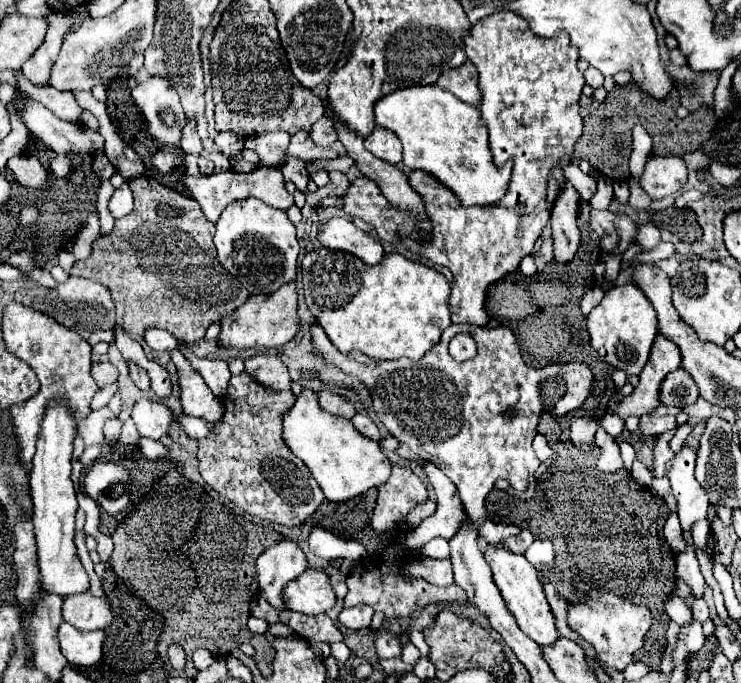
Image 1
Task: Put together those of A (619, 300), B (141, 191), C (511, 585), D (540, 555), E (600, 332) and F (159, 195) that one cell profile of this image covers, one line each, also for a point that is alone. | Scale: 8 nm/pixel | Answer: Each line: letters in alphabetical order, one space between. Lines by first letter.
A E
B F
C
D

